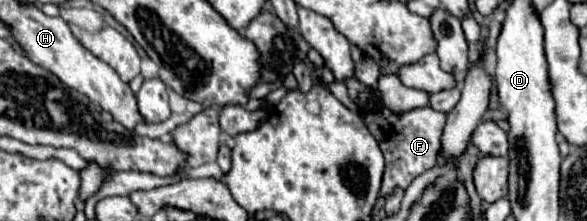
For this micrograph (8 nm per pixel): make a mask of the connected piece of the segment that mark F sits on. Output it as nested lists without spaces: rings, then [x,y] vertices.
[[[346,80],[346,88],[350,94],[350,100],[362,110],[364,124],[368,126],[372,136],[378,140],[380,150],[386,158],[386,170],[384,170],[384,180],[382,180],[382,190],[380,190],[382,196],[388,196],[396,186],[408,188],[416,176],[436,166],[440,158],[440,138],[442,138],[442,130],[446,124],[444,112],[424,106],[424,108],[414,108],[402,114],[396,114],[388,110],[386,106],[372,102],[374,90],[362,84],[360,80]]]

